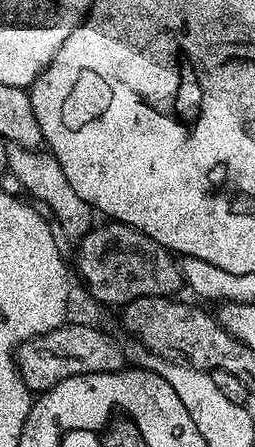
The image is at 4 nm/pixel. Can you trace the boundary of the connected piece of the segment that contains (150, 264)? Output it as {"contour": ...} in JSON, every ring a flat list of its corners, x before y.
{"contour":[[104,222,104,225,93,227,92,231,87,232,85,236,79,239,78,244,80,244,80,249,76,252,76,268,74,264,74,272,84,279,84,284,88,287,88,292,97,300,100,304,117,304,117,306,123,306,128,304,131,300,137,300,140,296,166,296,171,297,176,294,179,288,183,289,185,287,184,276,180,272,180,266,177,257,173,253,169,252,167,248,164,248,158,242,154,242,154,238,150,238,146,234,142,234,137,230,137,228,132,228,128,224,117,224,115,222]]}

